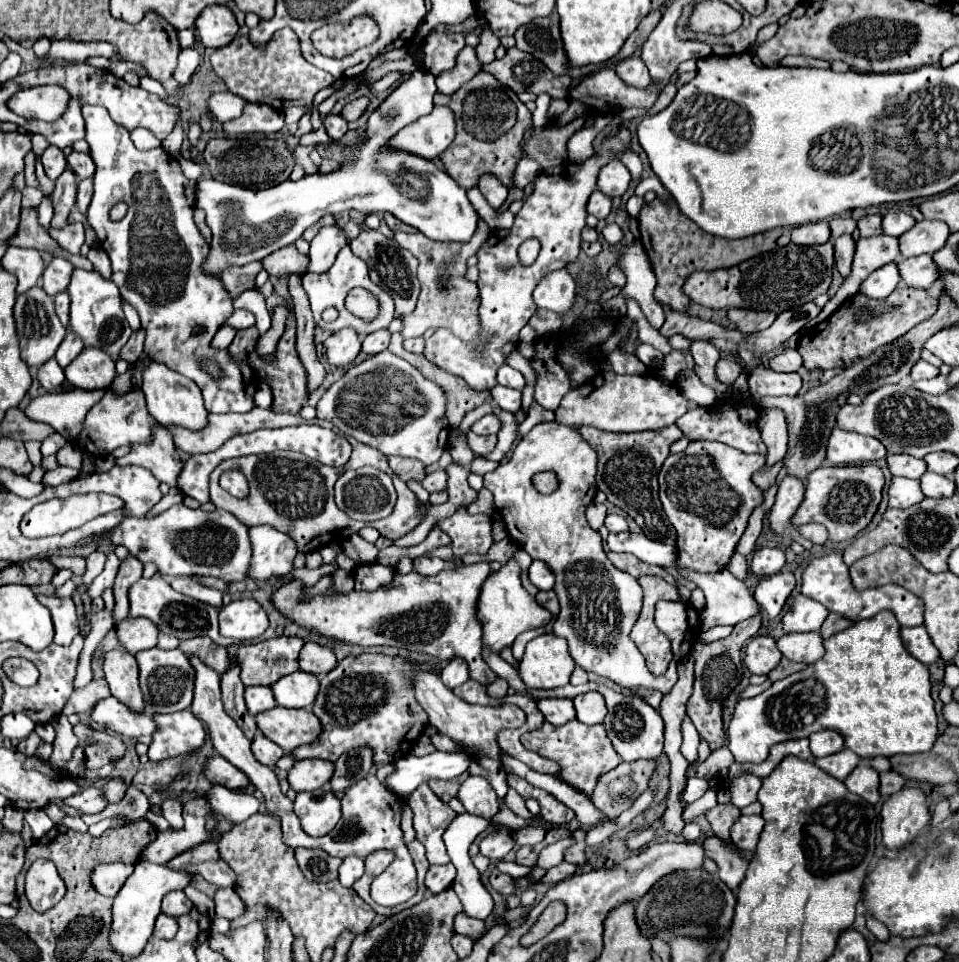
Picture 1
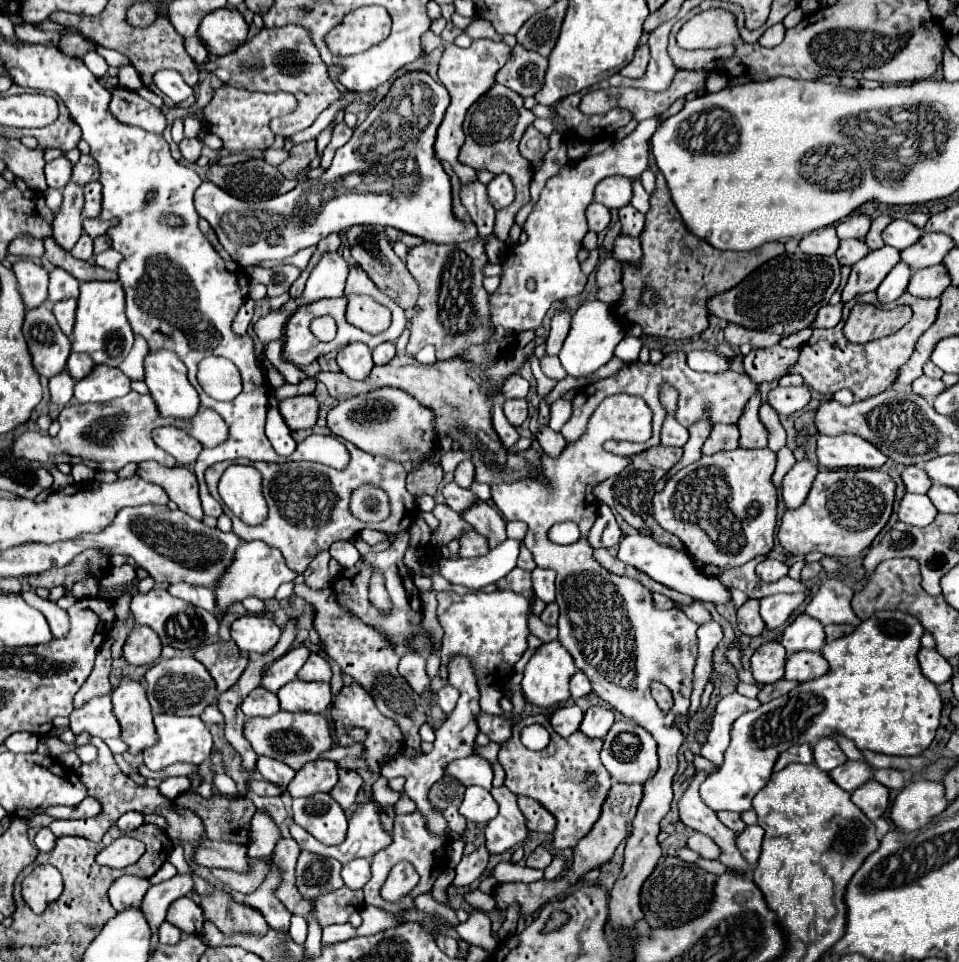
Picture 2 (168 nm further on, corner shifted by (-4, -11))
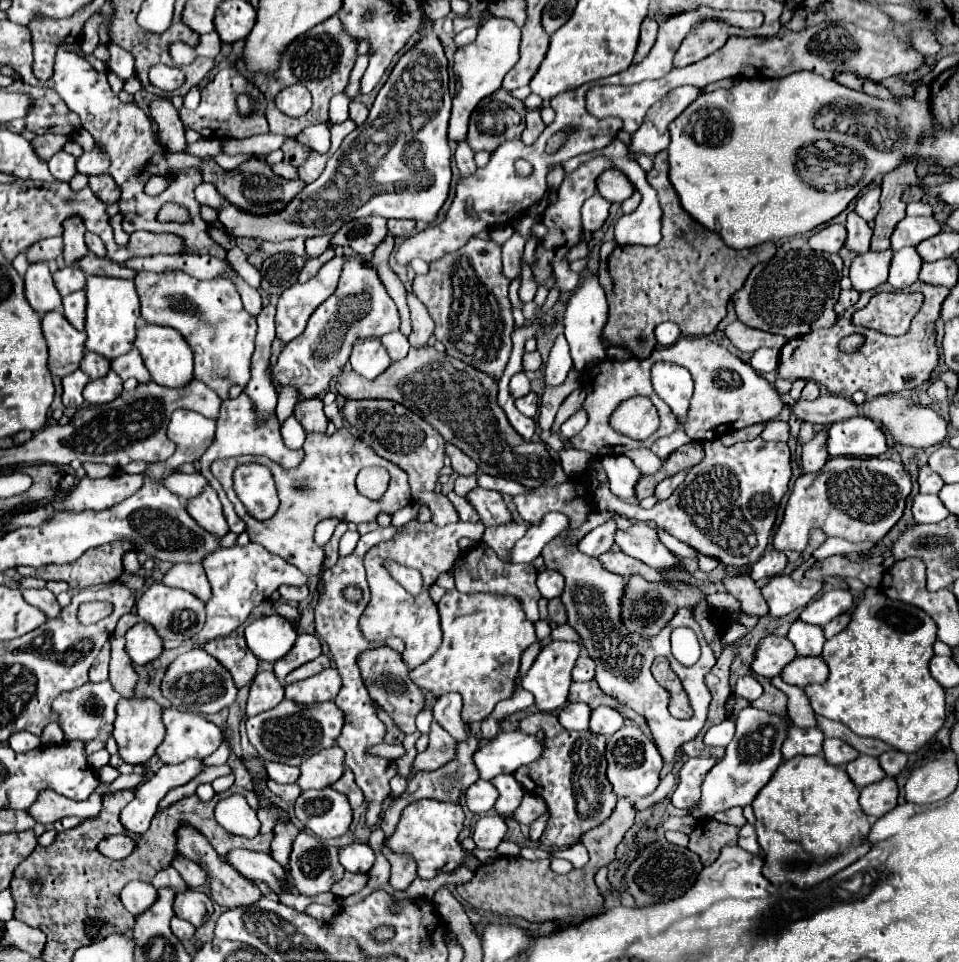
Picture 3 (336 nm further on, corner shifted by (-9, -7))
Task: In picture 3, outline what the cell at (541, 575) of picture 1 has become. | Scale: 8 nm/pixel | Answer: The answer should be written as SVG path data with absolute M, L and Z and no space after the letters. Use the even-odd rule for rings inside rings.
M542 570L538 574L538 590L544 598L556 598L562 594L562 588L564 588L564 578L560 572L556 570Z

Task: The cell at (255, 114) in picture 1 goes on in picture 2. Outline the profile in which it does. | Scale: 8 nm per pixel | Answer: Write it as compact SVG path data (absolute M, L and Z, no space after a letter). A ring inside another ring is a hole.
M223 86L215 92L209 106L203 110L203 120L209 124L211 132L217 134L225 150L235 154L241 150L267 150L275 142L275 134L269 128L271 118L284 116L291 113L297 107L297 101L292 94L277 92L263 94L263 92L247 92L247 90L235 90L229 86Z

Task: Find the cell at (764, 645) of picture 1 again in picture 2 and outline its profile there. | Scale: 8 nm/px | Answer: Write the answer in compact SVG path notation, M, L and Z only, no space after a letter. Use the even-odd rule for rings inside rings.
M767 642L751 656L751 672L759 684L773 684L783 678L785 648L779 642Z

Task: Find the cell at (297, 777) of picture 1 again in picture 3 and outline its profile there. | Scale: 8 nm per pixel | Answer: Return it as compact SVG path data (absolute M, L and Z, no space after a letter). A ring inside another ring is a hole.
M338 746L326 748L300 764L298 786L302 790L326 788L344 774L344 754Z

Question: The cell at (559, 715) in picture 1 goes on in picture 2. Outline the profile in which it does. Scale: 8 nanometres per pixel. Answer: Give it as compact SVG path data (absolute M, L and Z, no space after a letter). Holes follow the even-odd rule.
M563 704L551 714L551 726L559 736L571 736L579 730L583 720L583 710L575 704Z

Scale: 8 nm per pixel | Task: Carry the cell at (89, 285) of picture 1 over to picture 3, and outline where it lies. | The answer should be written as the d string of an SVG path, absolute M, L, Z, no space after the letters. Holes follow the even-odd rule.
M88 276L85 291L87 298L85 332L88 334L86 350L96 352L108 360L126 354L132 348L136 320L140 316L140 300L134 282L106 276Z

